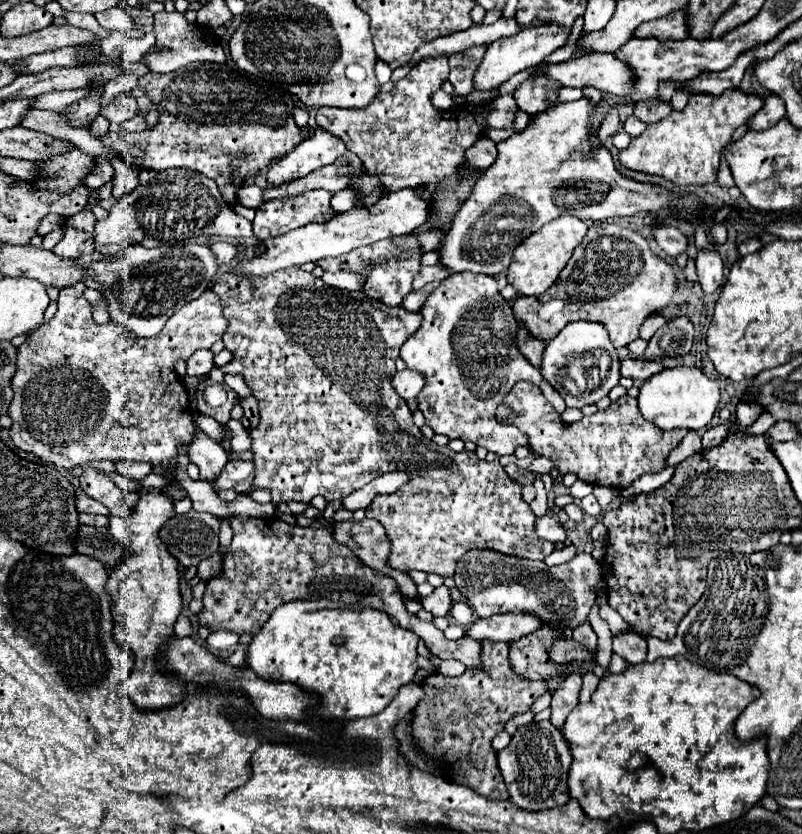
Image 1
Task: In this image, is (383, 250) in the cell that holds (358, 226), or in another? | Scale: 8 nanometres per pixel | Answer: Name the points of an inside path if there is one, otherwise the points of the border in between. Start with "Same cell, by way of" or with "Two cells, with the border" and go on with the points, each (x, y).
Two cells, with the border (317, 262), (344, 256), (346, 253), (351, 253), (354, 249), (373, 245), (381, 240), (412, 234)

